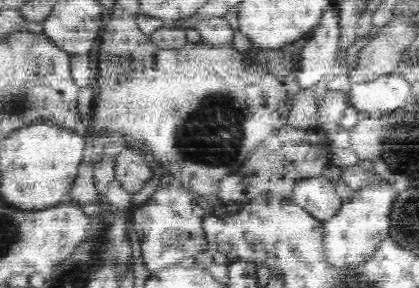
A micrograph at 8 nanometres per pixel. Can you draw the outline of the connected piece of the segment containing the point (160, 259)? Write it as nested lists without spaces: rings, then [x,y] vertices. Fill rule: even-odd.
[[[180,185],[156,190],[152,196],[132,212],[134,227],[142,247],[143,263],[148,271],[169,268],[183,258],[195,257],[207,250],[207,240],[202,229],[204,210],[194,202],[194,195]]]

